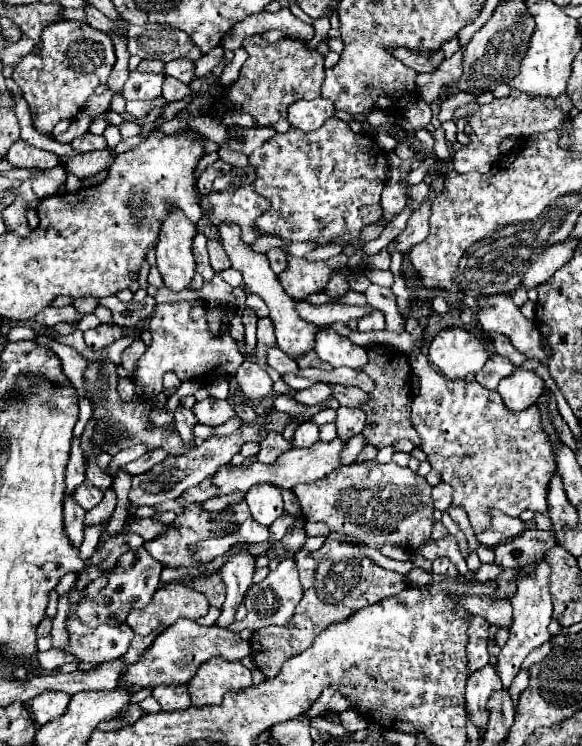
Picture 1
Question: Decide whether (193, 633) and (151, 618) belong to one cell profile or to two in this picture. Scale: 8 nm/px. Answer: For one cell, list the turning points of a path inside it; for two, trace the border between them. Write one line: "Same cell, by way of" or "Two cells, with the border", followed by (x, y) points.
Two cells, with the border (127, 667), (136, 664), (150, 649), (156, 638), (179, 619), (196, 621)

